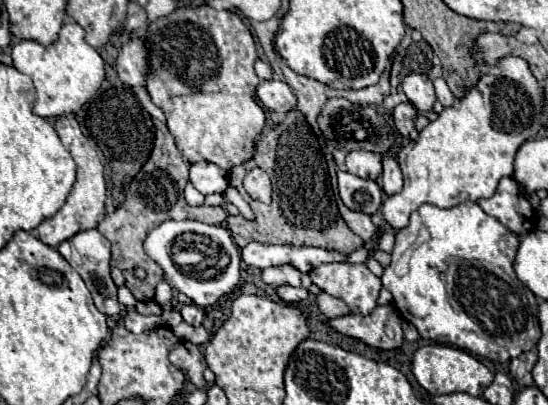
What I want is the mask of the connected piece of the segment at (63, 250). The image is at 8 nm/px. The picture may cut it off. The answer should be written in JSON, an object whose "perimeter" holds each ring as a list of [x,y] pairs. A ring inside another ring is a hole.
{"perimeter":[[[96,228],[94,230],[82,230],[74,238],[64,240],[58,246],[58,252],[64,256],[64,260],[76,272],[80,272],[82,280],[86,282],[86,286],[94,298],[96,308],[106,316],[116,316],[120,312],[120,304],[116,298],[116,284],[110,278],[110,242]]]}

